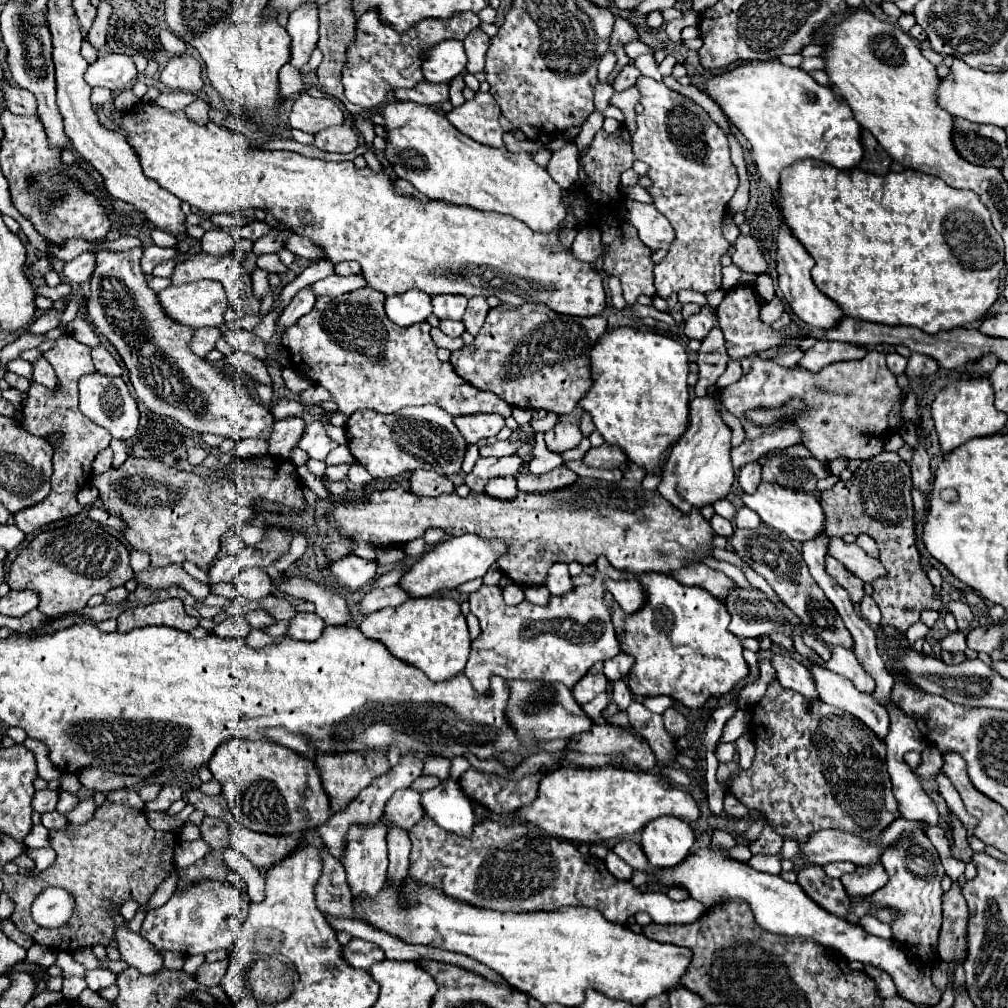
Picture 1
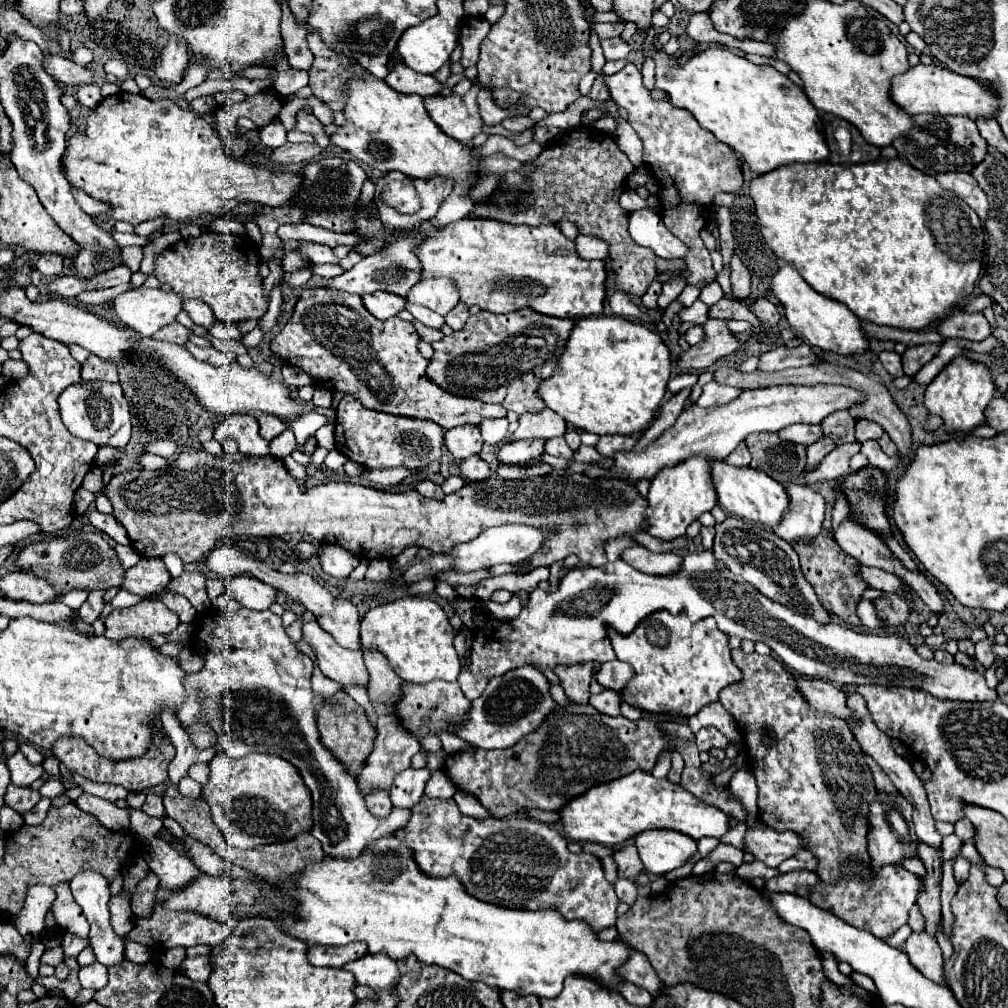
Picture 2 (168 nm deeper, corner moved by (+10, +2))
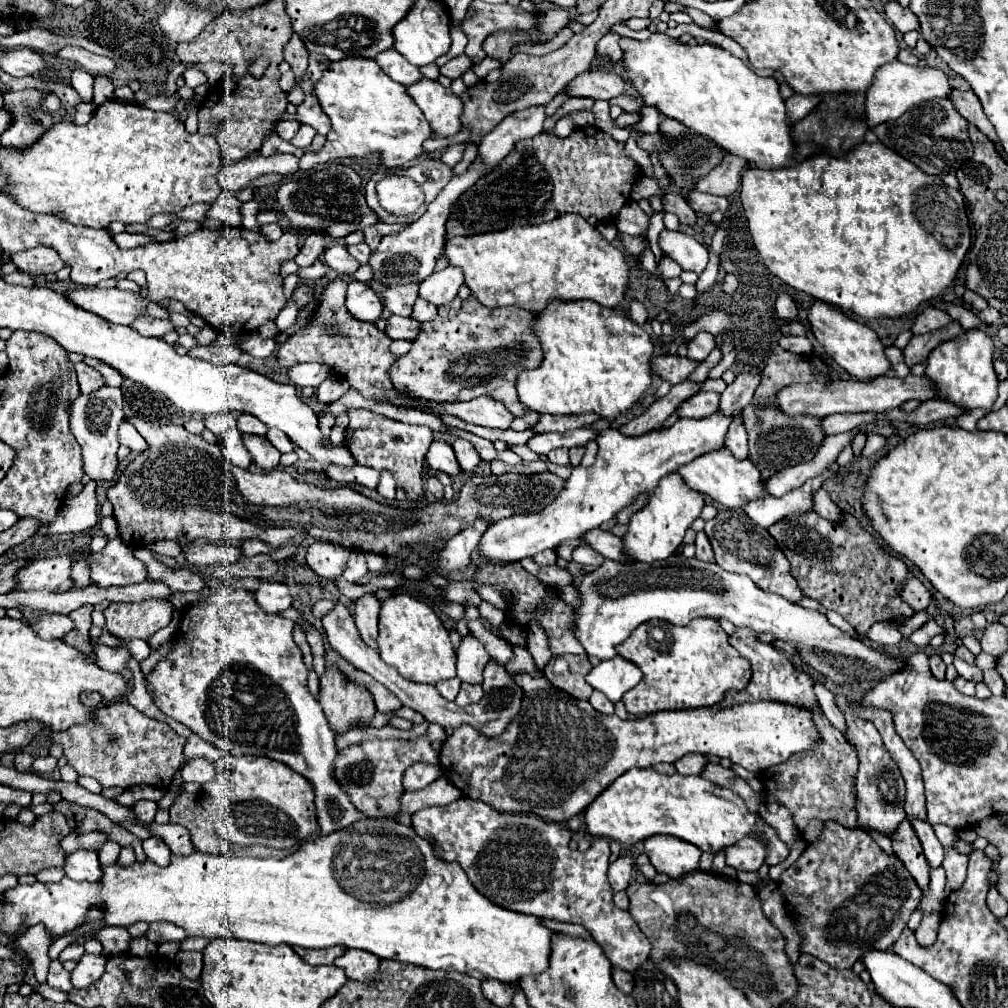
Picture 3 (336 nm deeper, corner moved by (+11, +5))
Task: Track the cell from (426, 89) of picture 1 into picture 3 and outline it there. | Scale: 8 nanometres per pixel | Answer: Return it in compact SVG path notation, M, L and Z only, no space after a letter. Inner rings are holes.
M393 48L387 52L381 52L375 60L391 80L395 80L403 86L411 86L411 84L423 80L423 74L413 64L403 60L403 56L399 56L399 52L395 52Z

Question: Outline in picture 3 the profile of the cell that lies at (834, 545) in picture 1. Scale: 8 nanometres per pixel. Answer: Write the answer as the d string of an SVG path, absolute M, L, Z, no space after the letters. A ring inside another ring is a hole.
M907 576L907 580L903 582L903 592L899 592L901 600L907 602L915 612L919 610L925 610L929 606L929 600L931 600L931 592L927 590L927 586L917 580L915 576Z

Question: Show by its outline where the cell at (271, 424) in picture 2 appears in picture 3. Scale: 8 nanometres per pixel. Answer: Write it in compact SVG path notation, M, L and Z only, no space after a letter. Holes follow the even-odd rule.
M241 414L237 418L237 428L243 434L257 434L257 436L265 436L267 434L267 426L259 418L255 418L251 414Z

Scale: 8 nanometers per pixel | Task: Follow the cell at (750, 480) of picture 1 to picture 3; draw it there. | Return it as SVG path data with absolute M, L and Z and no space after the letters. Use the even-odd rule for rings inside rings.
M743 422L739 424L731 424L731 432L727 432L727 448L731 450L731 454L737 458L737 460L743 460L747 458L747 432L743 428Z

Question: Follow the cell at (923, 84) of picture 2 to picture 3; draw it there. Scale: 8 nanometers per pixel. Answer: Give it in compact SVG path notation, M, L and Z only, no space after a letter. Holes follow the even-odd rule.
M895 60L879 68L879 72L875 72L875 84L865 94L867 124L869 128L873 128L875 124L895 120L903 116L909 108L935 98L949 98L951 92L953 92L953 86L949 84L949 76L943 70L937 70L931 66L909 66Z

